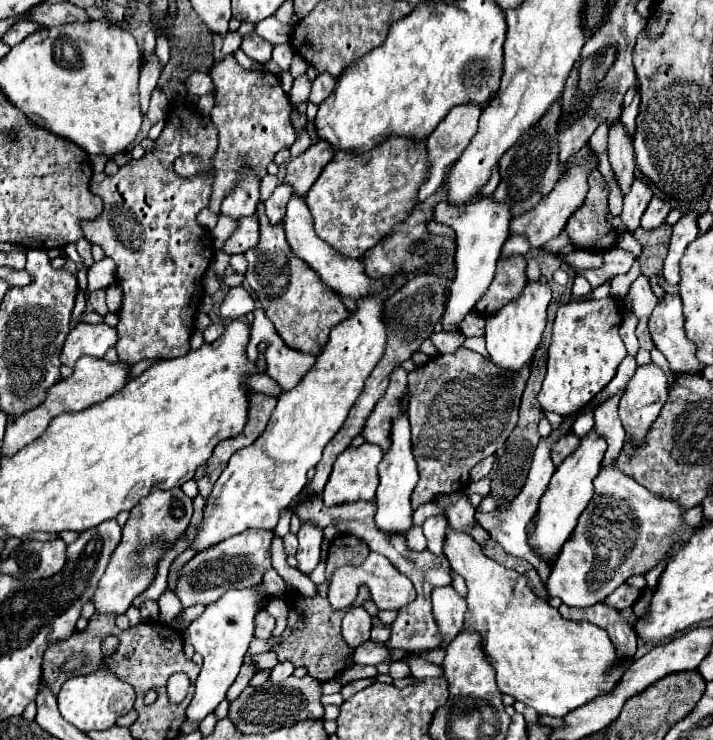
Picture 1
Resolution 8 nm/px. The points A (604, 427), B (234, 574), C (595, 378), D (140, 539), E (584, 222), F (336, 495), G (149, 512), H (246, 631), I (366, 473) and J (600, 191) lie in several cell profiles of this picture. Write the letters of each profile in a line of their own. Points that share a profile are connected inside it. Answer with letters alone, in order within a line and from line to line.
A
B
C
D G
E J
F I
H

